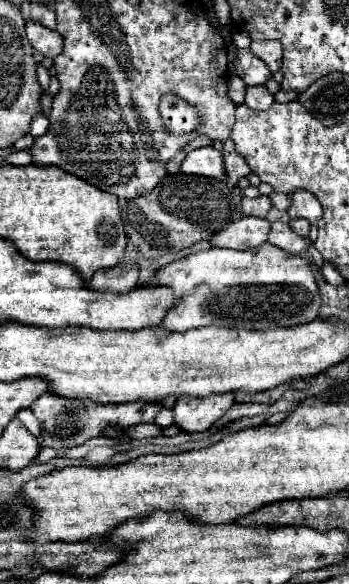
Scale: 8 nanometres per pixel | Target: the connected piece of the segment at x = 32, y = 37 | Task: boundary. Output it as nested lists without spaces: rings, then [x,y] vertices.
[[[27,20],[25,28],[27,28],[27,38],[29,38],[31,46],[35,50],[39,50],[43,56],[55,58],[61,54],[63,38],[55,30],[43,28],[39,22],[33,22],[33,20]]]

